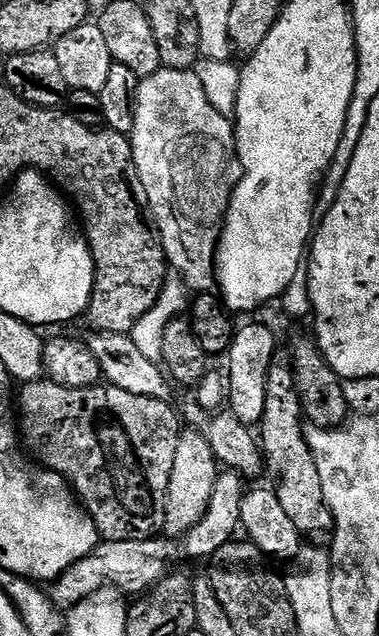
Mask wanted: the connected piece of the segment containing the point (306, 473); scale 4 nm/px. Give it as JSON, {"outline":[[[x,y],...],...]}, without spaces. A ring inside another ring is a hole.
{"outline":[[[276,361],[271,364],[267,374],[265,413],[263,414],[261,430],[263,430],[263,435],[261,431],[261,446],[265,456],[265,467],[268,472],[275,471],[276,477],[279,478],[279,487],[276,486],[274,488],[274,493],[280,499],[286,516],[293,521],[293,525],[304,536],[323,534],[326,536],[334,528],[335,522],[331,516],[331,511],[327,507],[325,493],[321,489],[321,473],[317,473],[315,458],[311,456],[311,450],[307,444],[302,401],[299,397],[298,389],[295,387],[294,373],[290,362],[285,361],[285,363],[282,363],[282,361]]]}

